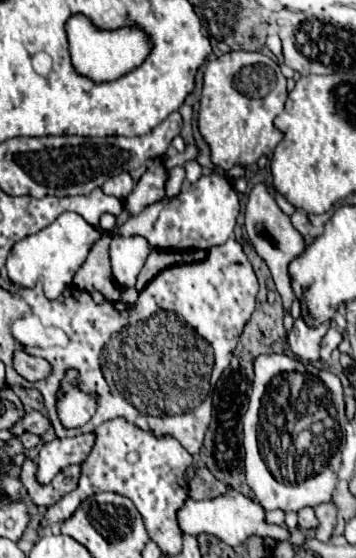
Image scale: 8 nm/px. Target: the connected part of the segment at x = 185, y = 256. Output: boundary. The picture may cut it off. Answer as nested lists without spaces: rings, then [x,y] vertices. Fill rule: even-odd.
[[[153,249],[151,255],[147,257],[147,263],[143,265],[143,271],[139,273],[139,279],[135,285],[137,291],[141,291],[165,267],[195,263],[195,261],[201,261],[203,255],[205,255],[203,251],[159,251],[159,249]]]

